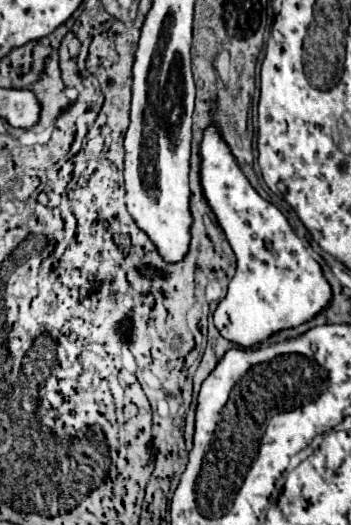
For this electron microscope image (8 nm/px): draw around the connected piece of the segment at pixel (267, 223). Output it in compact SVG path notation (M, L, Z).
M208 127L204 131L204 141L202 141L202 187L204 195L214 209L218 223L222 225L226 239L230 241L236 259L238 259L238 269L232 281L228 283L228 293L220 301L220 305L214 311L214 325L220 331L220 335L244 349L256 347L270 339L274 333L280 333L284 329L298 327L302 323L312 321L320 311L330 307L332 303L332 289L326 277L322 275L322 267L310 257L286 217L268 201L264 201L248 183L244 173L238 169L238 163L234 161L232 153L228 151L228 145L218 137L216 127Z

